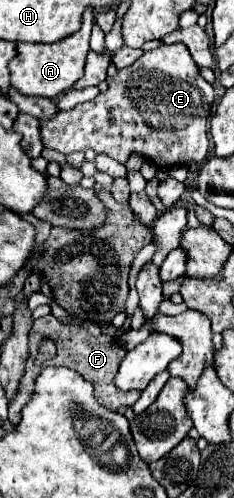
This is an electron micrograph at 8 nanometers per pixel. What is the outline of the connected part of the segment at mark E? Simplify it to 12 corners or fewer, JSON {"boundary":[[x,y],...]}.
{"boundary":[[184,44],[144,52],[46,148],[202,162],[214,88]]}

